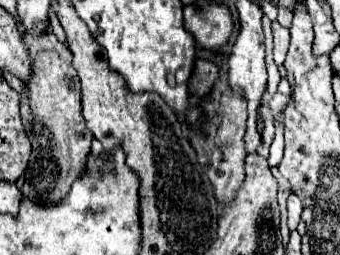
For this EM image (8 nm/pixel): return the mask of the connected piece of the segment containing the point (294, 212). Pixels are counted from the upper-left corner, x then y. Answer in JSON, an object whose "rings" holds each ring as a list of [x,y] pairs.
{"rings":[[[292,193],[287,199],[288,229],[294,231],[300,223],[300,213],[302,213],[302,201]]]}

